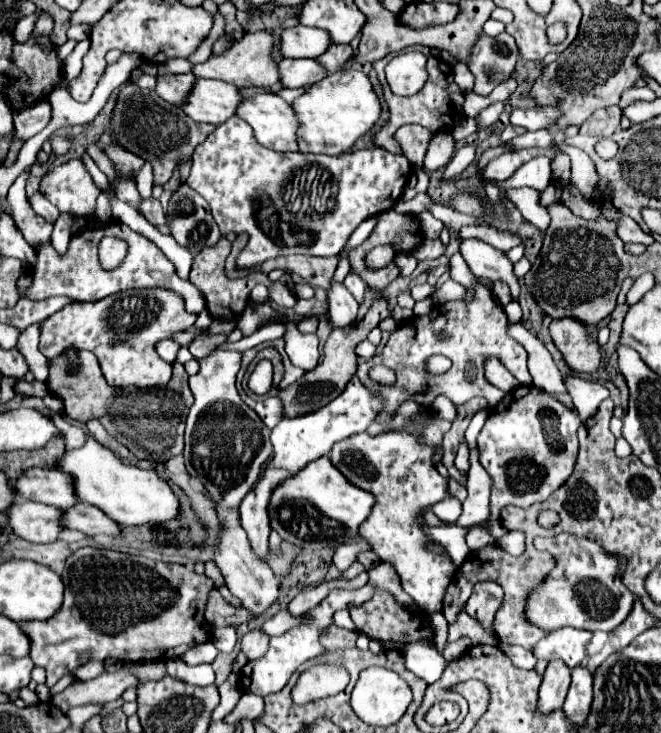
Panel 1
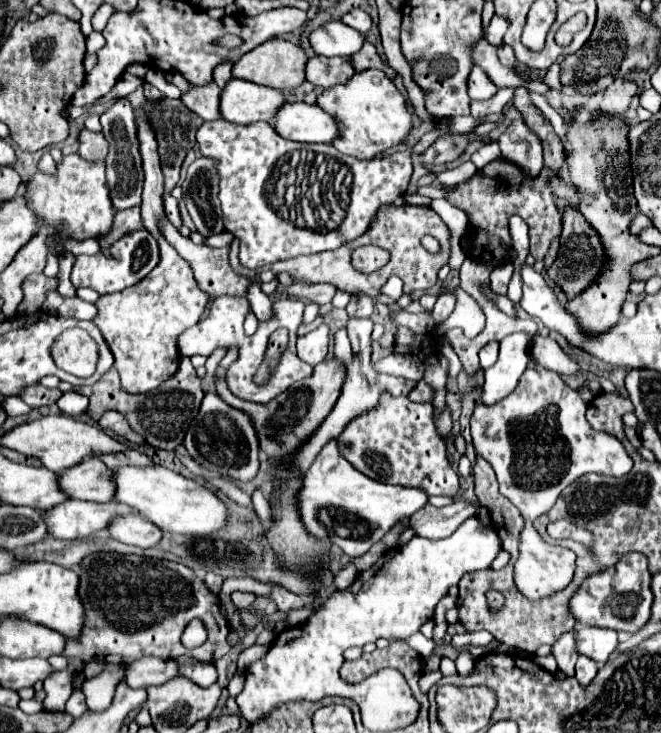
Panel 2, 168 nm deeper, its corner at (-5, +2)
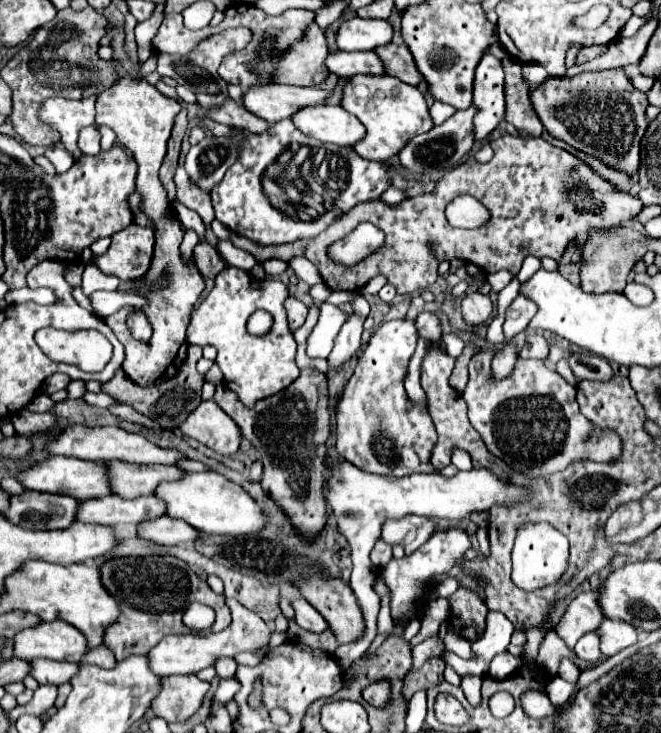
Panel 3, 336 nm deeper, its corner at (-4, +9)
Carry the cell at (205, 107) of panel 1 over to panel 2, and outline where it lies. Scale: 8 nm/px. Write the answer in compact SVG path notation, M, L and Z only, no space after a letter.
M232 78L220 96L222 118L236 124L272 122L276 110L284 106L282 90L260 86L254 82Z

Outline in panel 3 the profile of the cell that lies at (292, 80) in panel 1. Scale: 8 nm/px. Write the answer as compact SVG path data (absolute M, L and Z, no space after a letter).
M337 51L325 59L329 73L335 73L341 79L349 79L357 73L383 73L383 63L377 59L375 51L345 53Z

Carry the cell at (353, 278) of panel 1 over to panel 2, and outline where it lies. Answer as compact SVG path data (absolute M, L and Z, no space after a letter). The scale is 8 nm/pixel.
M362 292L354 294L352 300L350 300L350 304L348 304L348 308L346 308L346 312L348 312L350 318L370 318L372 310L374 310L372 298L366 296L366 294L362 294Z

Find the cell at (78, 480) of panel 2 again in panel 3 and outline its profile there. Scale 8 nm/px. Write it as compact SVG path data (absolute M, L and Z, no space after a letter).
M103 461L111 491L123 499L151 495L157 483L183 475L175 465L135 465L125 461Z

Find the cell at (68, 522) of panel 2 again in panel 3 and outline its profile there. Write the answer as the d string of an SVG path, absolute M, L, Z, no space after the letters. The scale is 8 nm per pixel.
M105 495L95 499L85 499L79 503L79 509L75 513L75 521L79 523L95 523L95 525L117 525L117 523L141 523L145 519L161 517L163 503L159 499L149 497L137 497L137 499L121 499L117 495Z

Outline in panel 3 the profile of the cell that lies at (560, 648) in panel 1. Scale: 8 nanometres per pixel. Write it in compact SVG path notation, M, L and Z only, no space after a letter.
M603 619L601 625L597 627L597 635L599 635L599 643L601 643L601 653L607 657L637 643L635 627L629 623L623 623L623 621Z

